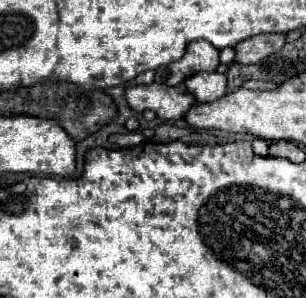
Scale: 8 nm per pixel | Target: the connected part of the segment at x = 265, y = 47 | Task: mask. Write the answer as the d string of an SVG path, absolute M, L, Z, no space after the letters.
M259 34L255 38L247 38L235 46L235 64L255 64L265 56L275 54L285 44L285 34Z

